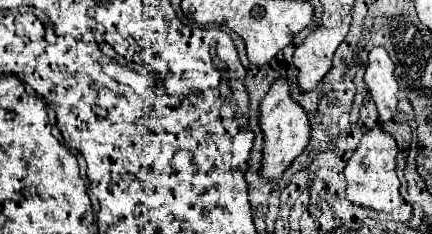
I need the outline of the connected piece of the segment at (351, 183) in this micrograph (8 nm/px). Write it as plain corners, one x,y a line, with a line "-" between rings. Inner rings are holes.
372,128
366,130
358,148
354,150
354,154
350,156
350,160
346,162
344,168
344,176
346,176
346,200
350,204
362,206
362,208
370,208
376,212
392,212
402,204
400,192
398,192
398,176
396,176
396,158
398,148
396,148
396,140
384,132
382,128

